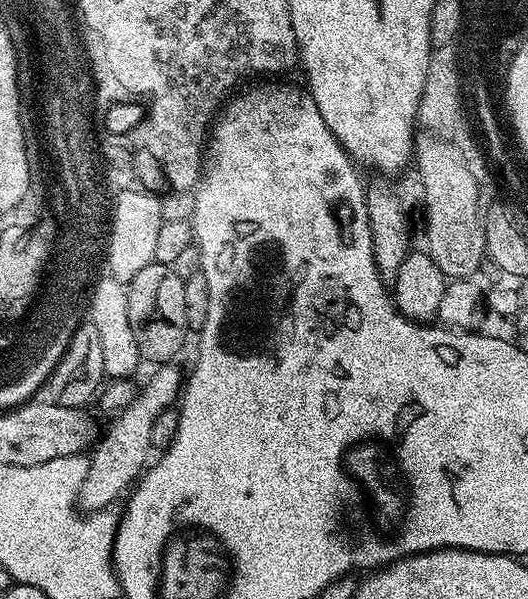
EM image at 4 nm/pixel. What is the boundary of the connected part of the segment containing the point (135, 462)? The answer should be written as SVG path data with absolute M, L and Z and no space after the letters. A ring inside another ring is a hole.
M174 364L159 365L147 380L146 384L137 391L134 400L126 408L117 413L117 418L108 430L99 437L95 443L89 457L90 469L87 472L86 479L82 482L82 488L79 490L79 507L85 513L92 513L96 510L103 510L111 507L112 503L121 493L121 496L139 479L140 474L147 467L151 459L153 444L149 438L150 428L153 427L154 420L161 415L165 409L169 409L178 399L182 390L183 375Z

